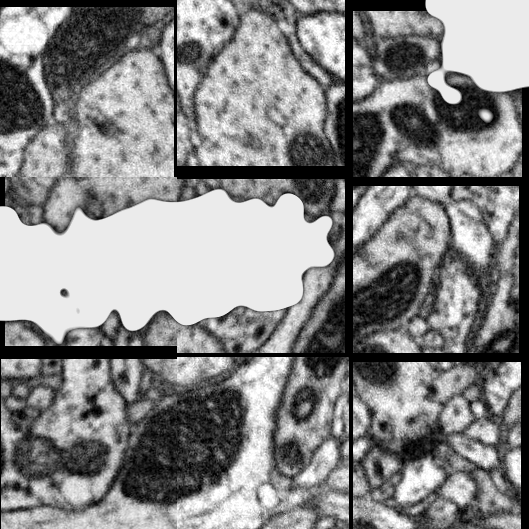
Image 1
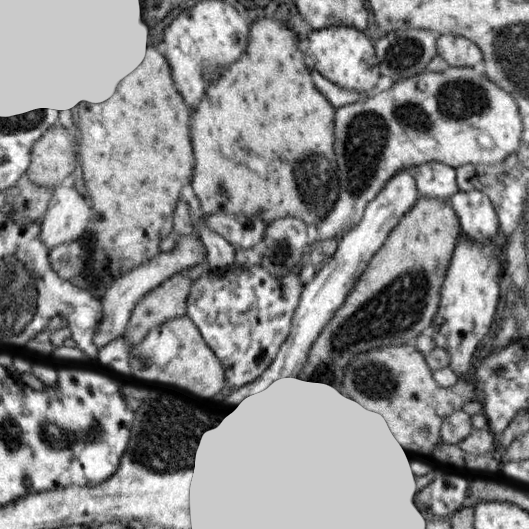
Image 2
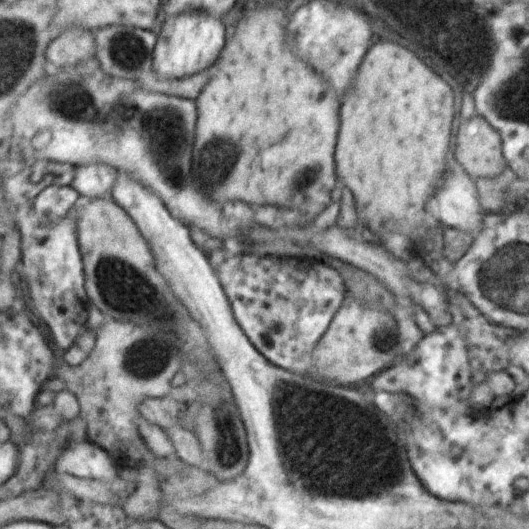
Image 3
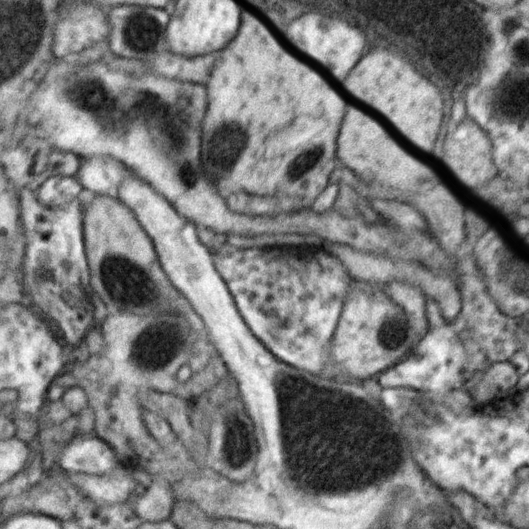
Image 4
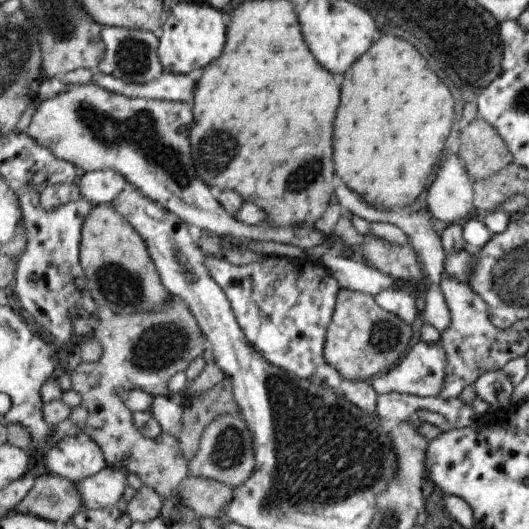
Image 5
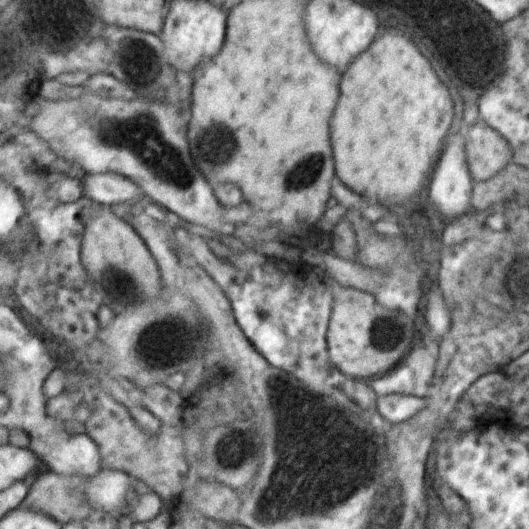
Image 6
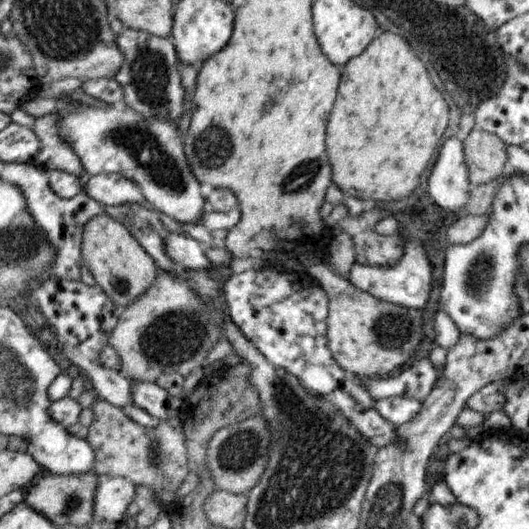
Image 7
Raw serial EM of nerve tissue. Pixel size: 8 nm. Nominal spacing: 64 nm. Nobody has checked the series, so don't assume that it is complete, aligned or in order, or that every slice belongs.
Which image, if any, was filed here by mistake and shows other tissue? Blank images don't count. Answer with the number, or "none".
none

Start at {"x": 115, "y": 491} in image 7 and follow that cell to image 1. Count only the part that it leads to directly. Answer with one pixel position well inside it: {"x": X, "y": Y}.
{"x": 460, "y": 488}

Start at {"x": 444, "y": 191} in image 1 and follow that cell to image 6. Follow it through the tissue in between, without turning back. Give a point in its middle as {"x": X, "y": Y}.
{"x": 108, "y": 189}

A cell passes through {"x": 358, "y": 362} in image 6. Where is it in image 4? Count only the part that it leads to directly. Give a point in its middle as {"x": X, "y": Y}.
{"x": 373, "y": 336}

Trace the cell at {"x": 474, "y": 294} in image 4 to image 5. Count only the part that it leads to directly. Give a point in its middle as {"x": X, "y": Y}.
{"x": 475, "y": 347}

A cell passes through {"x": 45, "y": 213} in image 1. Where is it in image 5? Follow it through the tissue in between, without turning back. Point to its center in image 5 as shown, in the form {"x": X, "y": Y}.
{"x": 450, "y": 201}

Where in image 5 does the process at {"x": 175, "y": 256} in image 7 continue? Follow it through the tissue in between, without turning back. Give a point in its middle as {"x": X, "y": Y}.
{"x": 285, "y": 306}

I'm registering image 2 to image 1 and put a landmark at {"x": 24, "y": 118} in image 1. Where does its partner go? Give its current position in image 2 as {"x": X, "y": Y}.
{"x": 29, "y": 120}

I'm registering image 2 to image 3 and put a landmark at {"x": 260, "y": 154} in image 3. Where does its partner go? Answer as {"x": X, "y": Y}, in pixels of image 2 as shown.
{"x": 269, "y": 163}

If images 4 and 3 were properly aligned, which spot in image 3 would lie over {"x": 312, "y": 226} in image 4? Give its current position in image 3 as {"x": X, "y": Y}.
{"x": 314, "y": 241}

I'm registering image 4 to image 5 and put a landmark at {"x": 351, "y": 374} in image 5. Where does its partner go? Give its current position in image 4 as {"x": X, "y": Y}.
{"x": 359, "y": 371}

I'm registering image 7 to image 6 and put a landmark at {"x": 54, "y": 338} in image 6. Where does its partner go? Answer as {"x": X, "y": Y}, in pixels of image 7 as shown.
{"x": 59, "y": 344}

